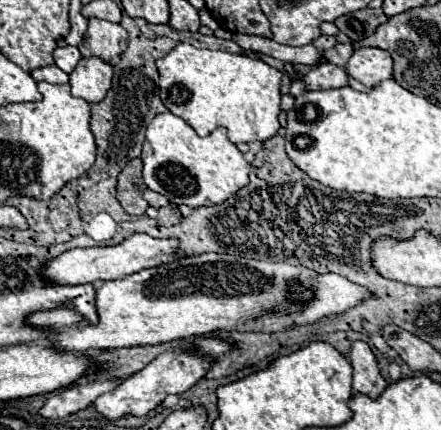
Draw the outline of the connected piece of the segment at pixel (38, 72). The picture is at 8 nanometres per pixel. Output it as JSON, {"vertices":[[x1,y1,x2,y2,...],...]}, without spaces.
{"vertices":[[48,65,46,67,40,67,40,69,34,69,32,71,32,77,36,81,46,81,46,83,66,83,68,81,68,75,62,73,56,65]]}

